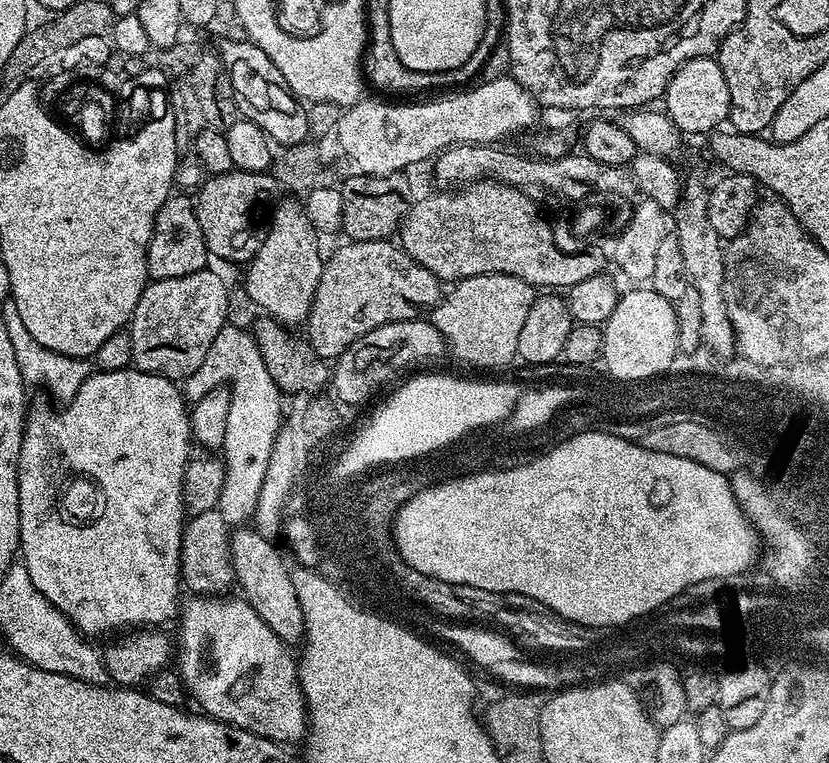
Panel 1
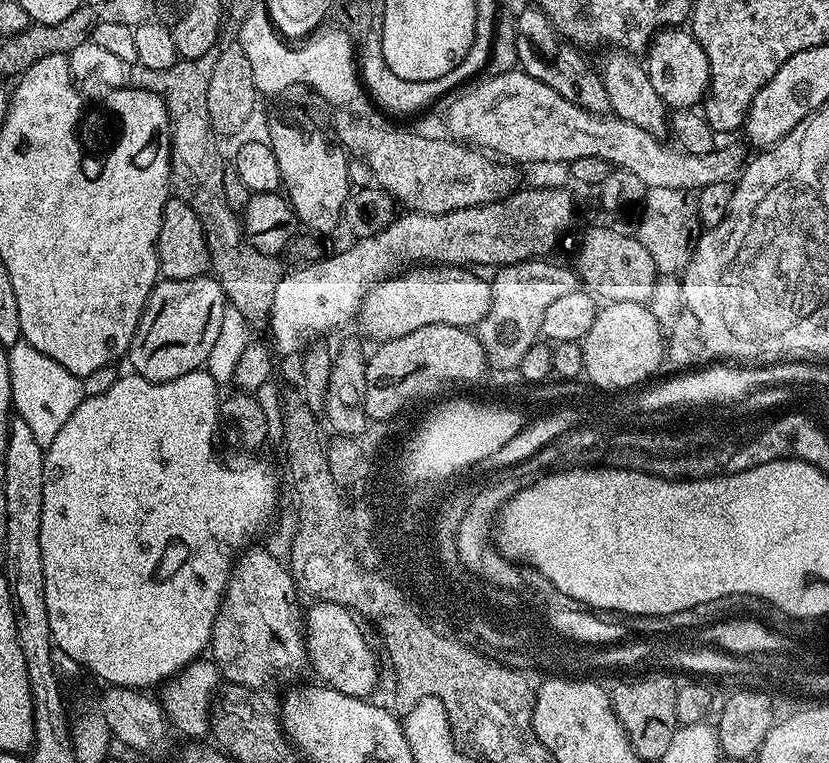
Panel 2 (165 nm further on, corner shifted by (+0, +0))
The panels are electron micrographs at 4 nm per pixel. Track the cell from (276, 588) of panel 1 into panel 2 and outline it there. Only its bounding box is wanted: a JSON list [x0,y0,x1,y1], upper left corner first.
[306,602,380,698]

